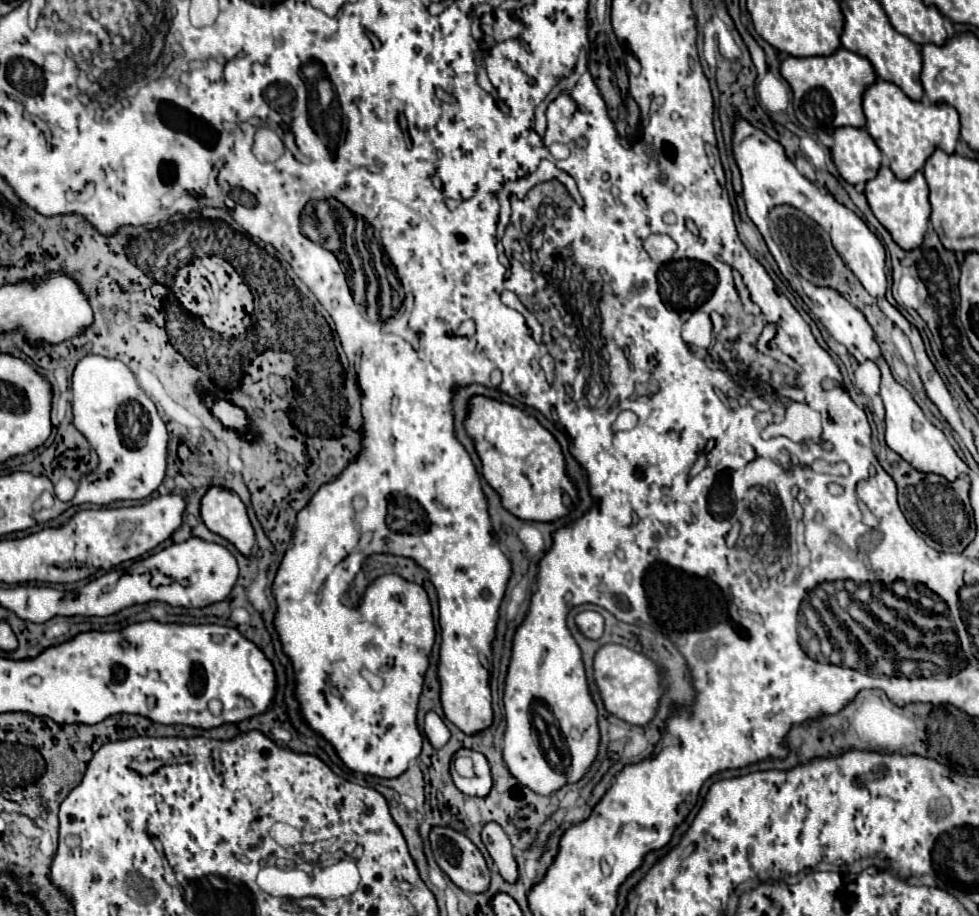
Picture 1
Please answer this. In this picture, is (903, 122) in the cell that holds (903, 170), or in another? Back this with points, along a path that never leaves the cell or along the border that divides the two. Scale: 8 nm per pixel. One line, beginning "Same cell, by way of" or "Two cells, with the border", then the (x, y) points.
Same cell, by way of (907, 146)

